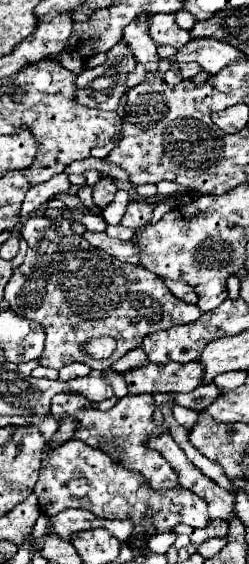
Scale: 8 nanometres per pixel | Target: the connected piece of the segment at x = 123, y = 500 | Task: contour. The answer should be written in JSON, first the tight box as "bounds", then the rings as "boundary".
{"bounds":[34,440,210,534],"boundary":[[[70,440],[60,448],[50,448],[48,466],[40,470],[34,492],[38,496],[42,514],[48,518],[68,508],[86,508],[98,518],[132,520],[134,526],[142,526],[146,520],[152,520],[152,526],[160,534],[172,532],[176,524],[204,528],[210,522],[208,504],[200,496],[184,490],[182,486],[176,490],[166,490],[164,494],[156,494],[144,486],[144,480],[138,474],[116,466],[106,454],[100,454],[100,450],[92,450],[88,444],[78,440]]]}

